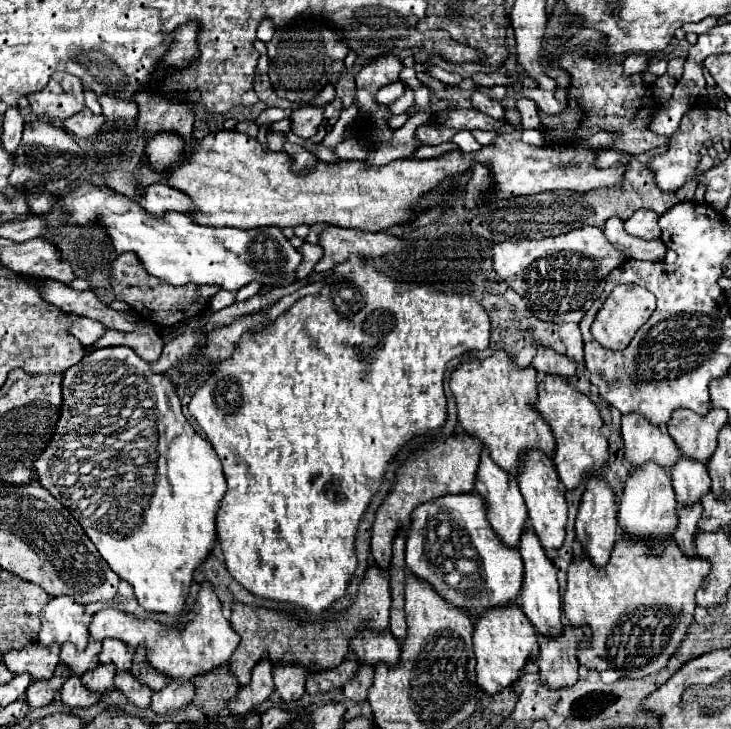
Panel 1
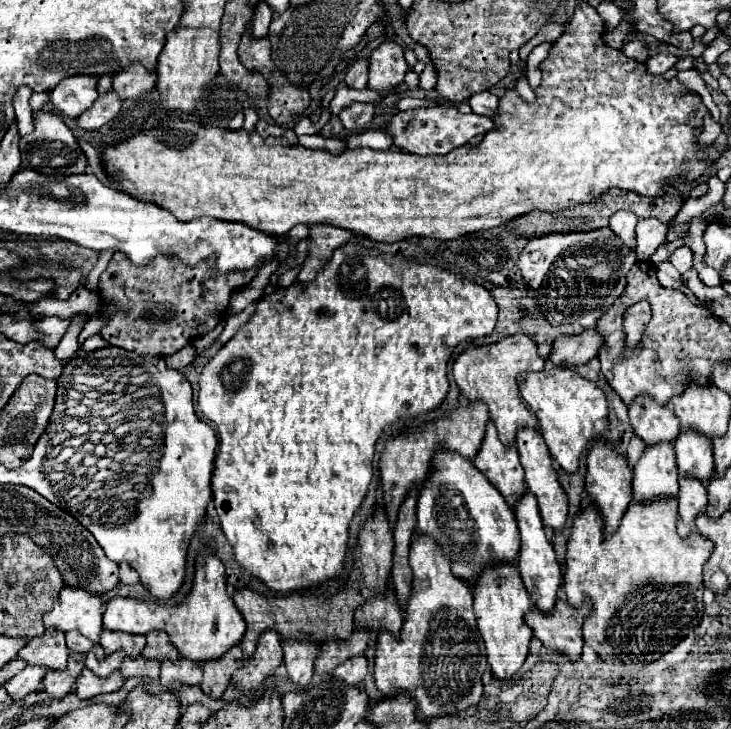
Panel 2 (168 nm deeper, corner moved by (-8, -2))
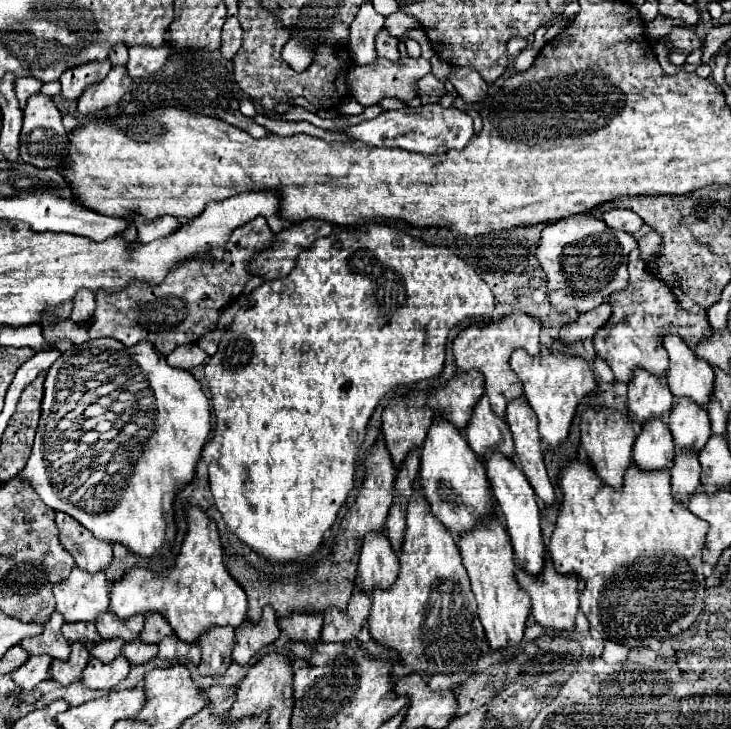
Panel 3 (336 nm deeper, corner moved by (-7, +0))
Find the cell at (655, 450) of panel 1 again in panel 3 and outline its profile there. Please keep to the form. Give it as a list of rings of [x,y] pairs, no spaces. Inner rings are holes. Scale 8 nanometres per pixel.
[[[637,370],[629,386],[629,412],[639,424],[653,418],[669,418],[673,408],[673,394],[665,386],[665,378],[653,378],[645,370]]]

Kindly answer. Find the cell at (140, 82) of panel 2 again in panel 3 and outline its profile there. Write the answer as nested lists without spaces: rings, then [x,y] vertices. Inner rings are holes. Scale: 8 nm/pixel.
[[[163,44],[159,48],[147,48],[147,46],[133,46],[129,50],[129,62],[127,70],[131,78],[143,78],[149,74],[155,74],[163,68],[167,62],[167,56],[171,54],[169,44]]]

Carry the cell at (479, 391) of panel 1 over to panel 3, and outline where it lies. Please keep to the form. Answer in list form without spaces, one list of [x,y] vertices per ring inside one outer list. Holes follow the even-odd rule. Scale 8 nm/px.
[[[513,312],[501,318],[499,322],[491,322],[485,326],[473,324],[453,340],[455,366],[465,372],[479,370],[485,376],[485,394],[489,396],[491,408],[499,418],[505,418],[505,410],[509,402],[523,398],[521,380],[509,368],[509,358],[517,348],[525,350],[529,356],[539,356],[539,330],[541,330],[541,322],[537,318],[525,312]]]

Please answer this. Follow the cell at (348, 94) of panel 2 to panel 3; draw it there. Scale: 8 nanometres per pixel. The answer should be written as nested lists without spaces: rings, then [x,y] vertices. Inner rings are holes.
[[[377,58],[369,66],[351,66],[347,72],[349,94],[363,106],[373,106],[387,96],[397,96],[401,100],[413,100],[417,96],[417,82],[431,72],[431,64],[425,58],[405,58],[397,64],[385,62],[385,58]]]

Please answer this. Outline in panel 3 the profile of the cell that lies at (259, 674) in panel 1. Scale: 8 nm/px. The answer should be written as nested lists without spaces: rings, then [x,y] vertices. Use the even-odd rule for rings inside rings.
[[[265,608],[261,622],[257,626],[249,626],[245,622],[241,628],[237,628],[237,638],[247,638],[251,650],[263,650],[271,646],[279,638],[279,626],[277,626],[277,616],[273,608]]]

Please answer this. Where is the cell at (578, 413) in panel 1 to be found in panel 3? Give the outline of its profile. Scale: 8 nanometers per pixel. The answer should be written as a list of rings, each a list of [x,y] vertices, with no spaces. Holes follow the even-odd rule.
[[[515,350],[511,356],[511,368],[517,378],[523,382],[525,400],[535,410],[539,420],[539,436],[547,446],[559,448],[561,440],[567,440],[569,428],[573,424],[573,416],[577,406],[599,392],[595,376],[589,364],[583,358],[569,354],[547,354],[547,356],[527,356],[525,350]]]

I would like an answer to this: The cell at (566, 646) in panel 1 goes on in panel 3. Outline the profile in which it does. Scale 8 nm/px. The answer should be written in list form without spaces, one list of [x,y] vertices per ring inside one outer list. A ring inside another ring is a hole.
[[[547,556],[541,578],[529,578],[529,574],[525,574],[523,570],[517,570],[517,582],[531,598],[531,614],[537,620],[537,624],[541,624],[543,628],[559,628],[559,630],[567,630],[567,632],[571,632],[575,628],[579,596],[583,594],[583,588],[585,588],[581,578],[571,576],[571,574],[569,574],[569,578],[565,578],[563,574],[557,574],[557,570],[553,568],[553,562]]]

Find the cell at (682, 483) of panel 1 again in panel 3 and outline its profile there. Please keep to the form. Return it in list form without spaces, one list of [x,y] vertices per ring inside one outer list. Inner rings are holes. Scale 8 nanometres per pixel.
[[[675,402],[673,414],[669,414],[669,430],[673,434],[675,446],[699,454],[711,438],[707,410],[693,406],[693,402]]]

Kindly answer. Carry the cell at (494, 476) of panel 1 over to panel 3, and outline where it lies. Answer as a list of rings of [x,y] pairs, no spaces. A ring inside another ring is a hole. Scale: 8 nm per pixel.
[[[483,396],[483,400],[477,404],[477,410],[473,412],[473,422],[469,422],[469,430],[465,430],[467,442],[471,450],[485,460],[487,450],[501,450],[503,456],[513,458],[515,444],[511,438],[511,430],[505,420],[497,418],[493,414],[489,400]]]

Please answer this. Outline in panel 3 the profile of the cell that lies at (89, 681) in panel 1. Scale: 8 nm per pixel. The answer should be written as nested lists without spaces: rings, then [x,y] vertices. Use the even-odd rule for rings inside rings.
[[[111,638],[109,642],[101,640],[99,644],[93,644],[91,646],[91,652],[89,654],[93,658],[101,660],[103,664],[109,664],[109,662],[113,662],[117,658],[117,654],[121,654],[123,646],[125,646],[125,642],[121,642],[121,638]]]

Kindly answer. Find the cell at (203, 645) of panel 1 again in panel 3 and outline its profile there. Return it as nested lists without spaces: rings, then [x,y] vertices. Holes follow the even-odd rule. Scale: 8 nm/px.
[[[199,508],[187,510],[189,530],[181,544],[175,566],[165,574],[153,574],[149,570],[133,568],[111,588],[111,606],[109,610],[127,620],[135,614],[157,612],[163,614],[173,628],[173,632],[183,642],[197,642],[213,626],[241,626],[247,618],[247,596],[233,582],[225,564],[223,548],[215,522],[203,514]]]

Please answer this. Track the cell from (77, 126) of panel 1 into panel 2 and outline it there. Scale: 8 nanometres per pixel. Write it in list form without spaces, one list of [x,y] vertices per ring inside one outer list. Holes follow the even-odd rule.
[[[110,90],[104,96],[100,96],[92,108],[82,112],[82,116],[76,118],[76,122],[82,130],[98,130],[118,114],[120,106],[122,106],[122,100],[118,100],[118,94]]]

